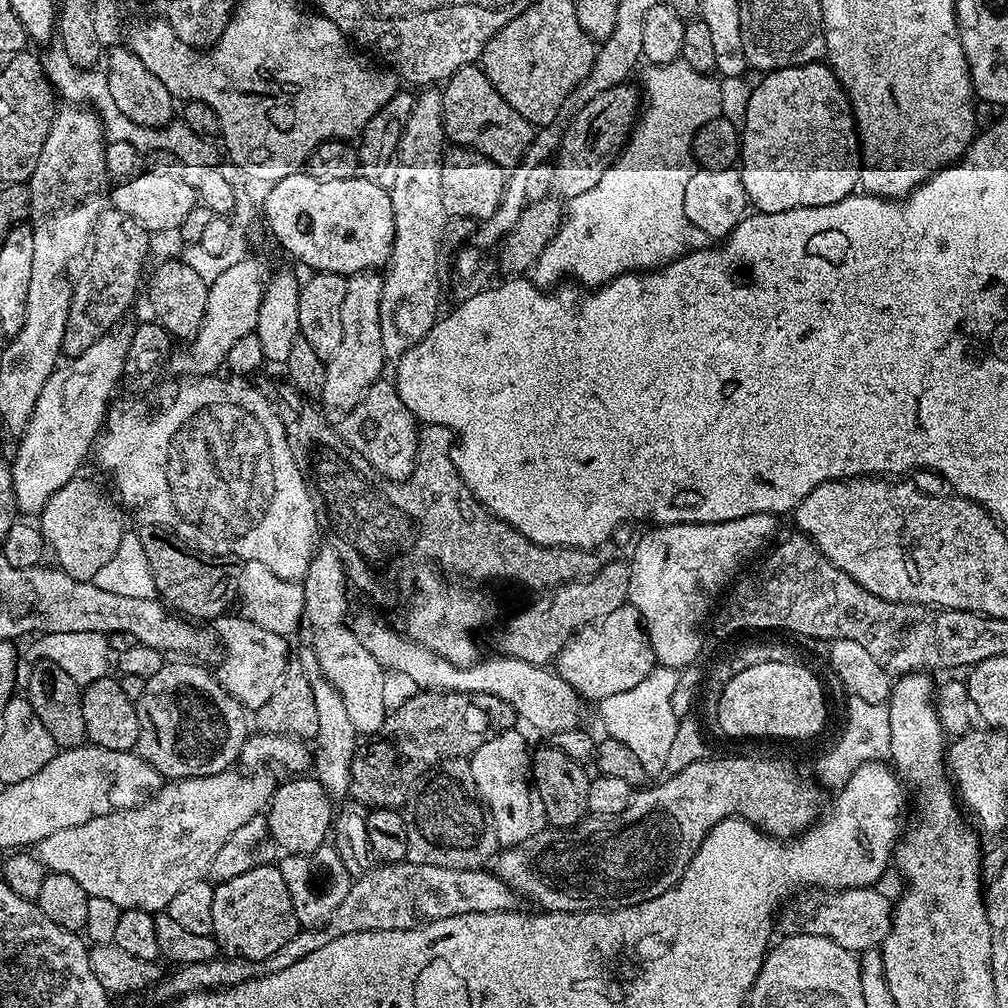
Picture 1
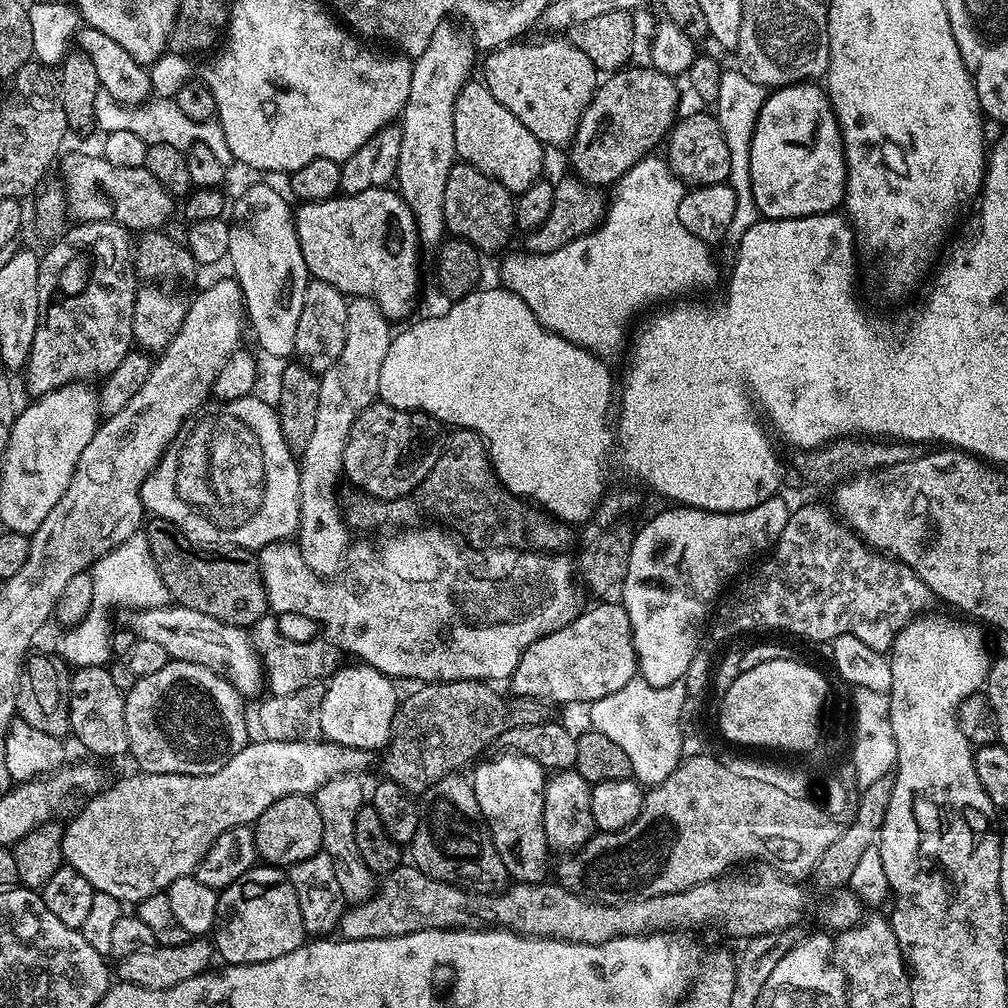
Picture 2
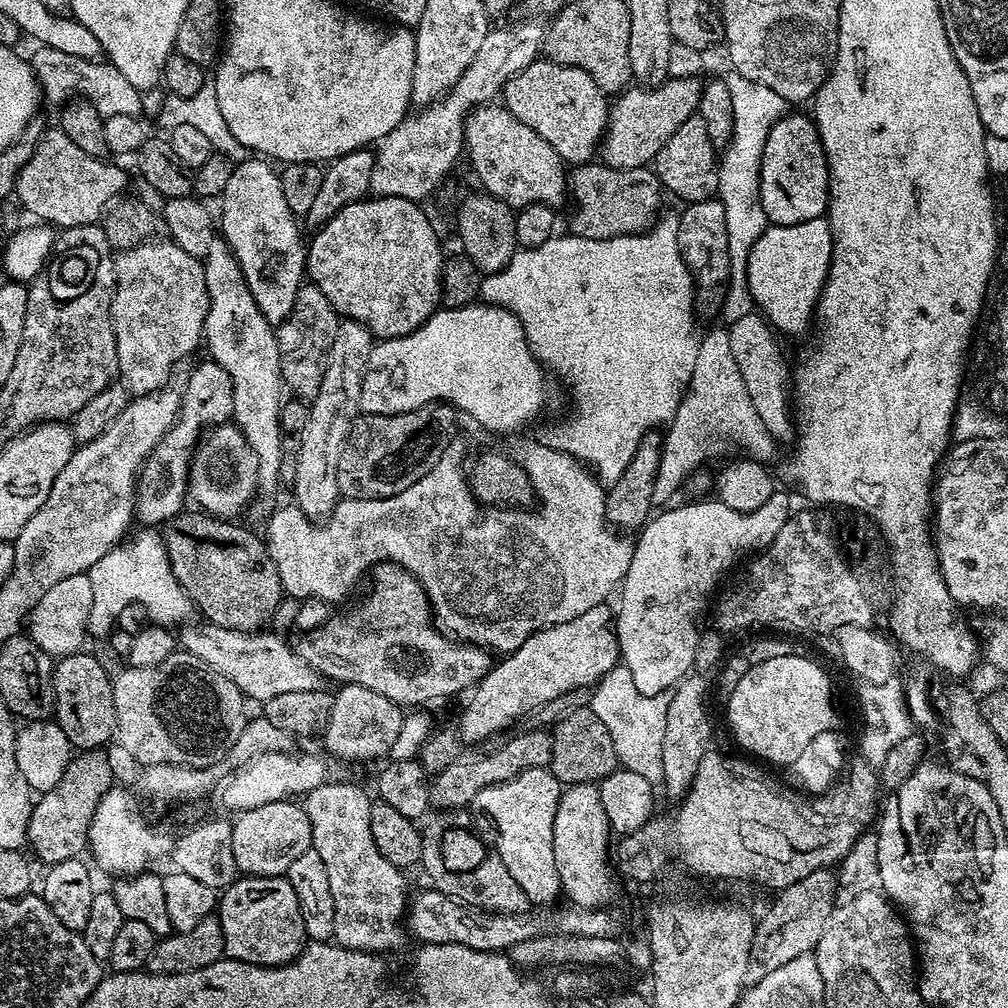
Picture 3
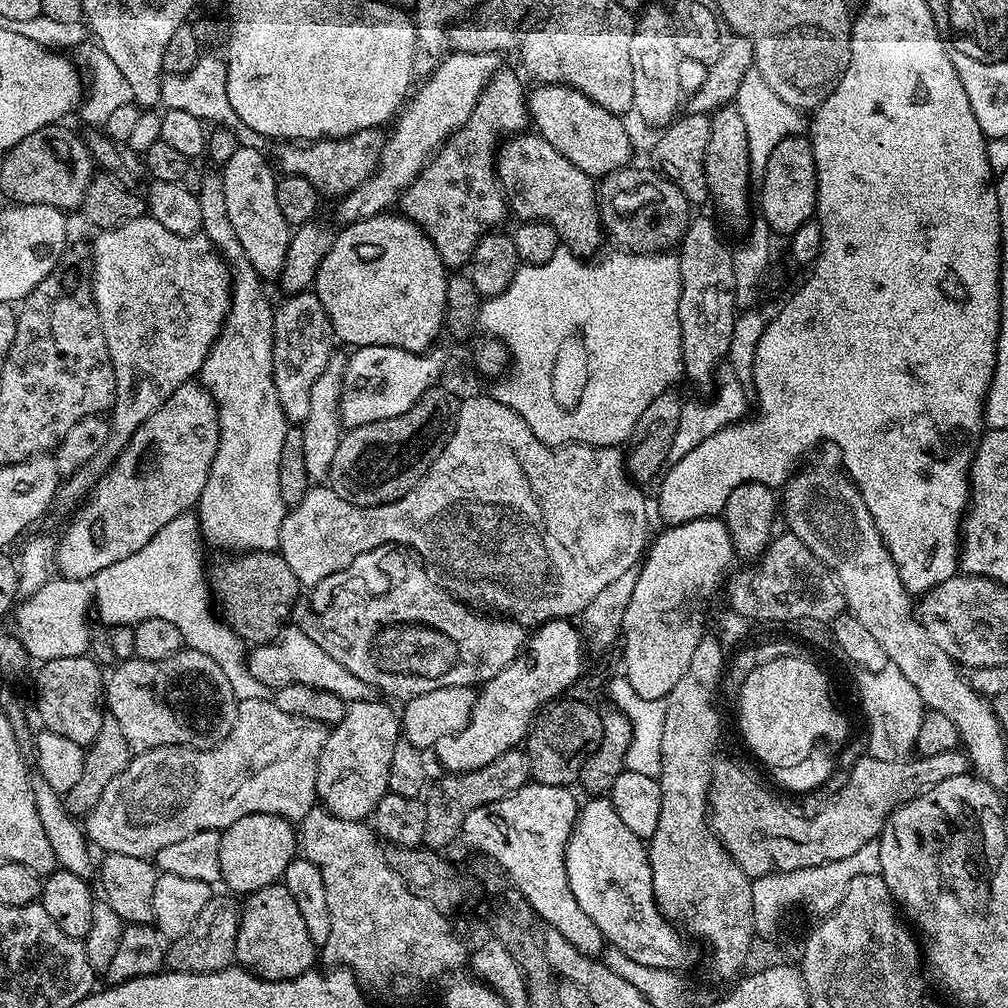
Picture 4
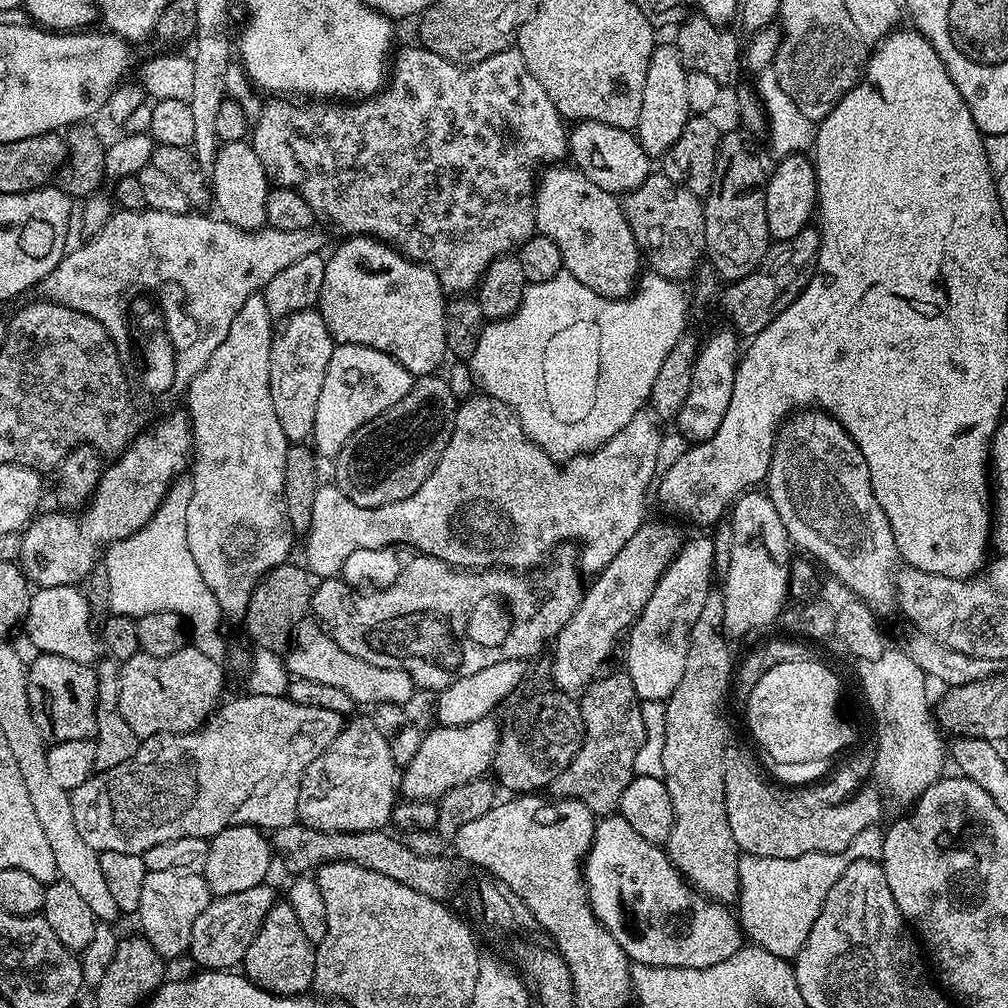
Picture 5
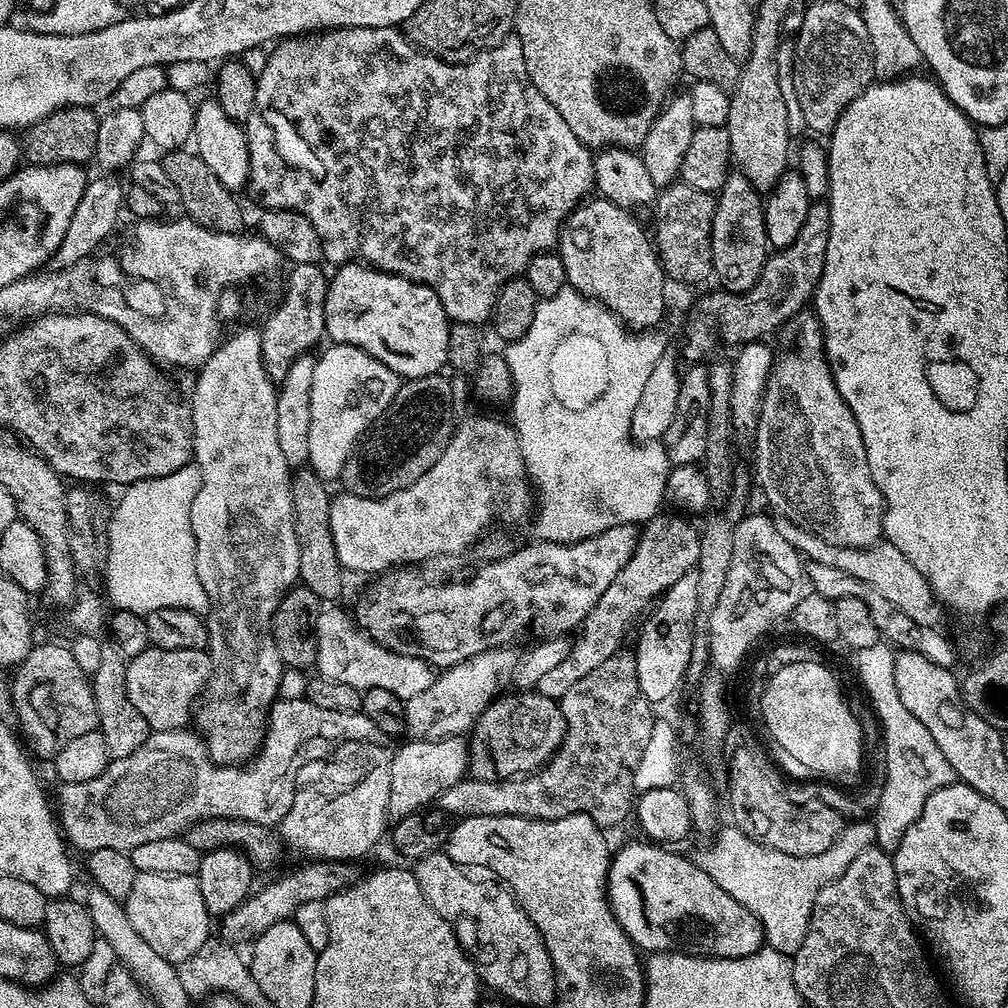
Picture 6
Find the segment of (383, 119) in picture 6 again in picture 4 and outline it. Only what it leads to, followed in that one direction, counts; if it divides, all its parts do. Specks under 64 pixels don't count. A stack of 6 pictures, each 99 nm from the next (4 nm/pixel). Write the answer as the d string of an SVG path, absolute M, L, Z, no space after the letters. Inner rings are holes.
M497 71L468 121L440 147L402 197L403 215L432 240L449 270L463 269L471 261L481 238L499 229L503 225L500 223L510 216L508 201L496 174L496 157L502 137L523 133L527 124L529 127L530 117L526 87L514 73L504 71ZM367 128L346 136L343 140L313 140L311 142L284 142L276 152L279 171L290 176L301 176L311 182L325 197L341 198L362 186L376 173L384 150L385 133L380 128Z

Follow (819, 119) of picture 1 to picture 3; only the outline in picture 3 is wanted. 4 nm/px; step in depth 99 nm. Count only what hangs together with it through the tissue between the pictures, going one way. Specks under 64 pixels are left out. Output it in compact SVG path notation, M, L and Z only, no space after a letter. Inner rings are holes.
M785 114L774 122L761 158L761 200L769 225L819 220L828 211L828 163L811 115Z

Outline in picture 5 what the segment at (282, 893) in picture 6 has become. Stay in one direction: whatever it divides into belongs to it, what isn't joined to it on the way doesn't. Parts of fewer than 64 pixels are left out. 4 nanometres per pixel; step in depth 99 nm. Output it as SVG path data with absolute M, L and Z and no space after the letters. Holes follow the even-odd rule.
M265 882L238 894L215 897L206 906L206 910L198 914L198 922L194 922L190 956L200 963L201 969L232 970L243 965L250 942L254 942L256 932L269 910L278 903L278 896L270 885L271 883Z

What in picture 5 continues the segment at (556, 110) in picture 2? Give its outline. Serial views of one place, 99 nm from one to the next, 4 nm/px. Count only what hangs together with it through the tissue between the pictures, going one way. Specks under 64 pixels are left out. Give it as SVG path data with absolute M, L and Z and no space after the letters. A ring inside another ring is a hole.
M581 120L571 125L568 134L568 151L570 160L580 169L594 186L602 186L602 190L613 194L627 194L632 189L642 186L646 178L653 175L653 157L642 150L640 141L629 129L618 126L606 126L606 122Z

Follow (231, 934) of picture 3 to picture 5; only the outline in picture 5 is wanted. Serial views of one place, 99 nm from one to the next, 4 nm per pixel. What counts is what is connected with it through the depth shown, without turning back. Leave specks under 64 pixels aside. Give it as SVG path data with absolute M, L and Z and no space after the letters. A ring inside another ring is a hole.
M278 902L269 910L254 942L250 942L244 955L242 972L252 984L276 996L303 996L312 988L315 965L315 947L310 938L306 938L294 910L287 902Z

